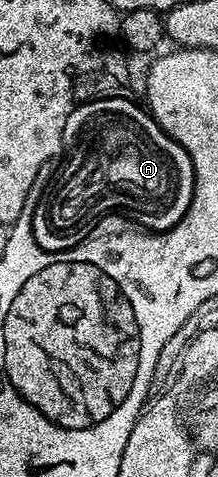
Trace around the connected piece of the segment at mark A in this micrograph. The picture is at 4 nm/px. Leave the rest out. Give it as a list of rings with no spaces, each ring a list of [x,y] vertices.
[[[129,96],[95,98],[92,102],[83,102],[74,106],[72,112],[67,116],[67,124],[63,128],[63,142],[67,147],[67,154],[69,150],[69,159],[62,164],[61,171],[57,174],[57,179],[42,192],[41,199],[37,202],[37,207],[33,211],[31,210],[33,235],[39,244],[39,248],[44,250],[71,250],[73,246],[77,246],[80,242],[90,237],[91,229],[89,230],[89,225],[92,224],[93,218],[99,217],[100,214],[126,214],[129,217],[126,219],[132,220],[136,225],[147,230],[160,232],[170,230],[187,212],[187,208],[191,204],[191,196],[193,195],[193,162],[189,158],[189,153],[173,138],[170,138],[168,134],[164,134],[161,131],[160,124],[153,119],[153,115],[149,113],[148,109],[141,107],[140,110],[129,99]]]

